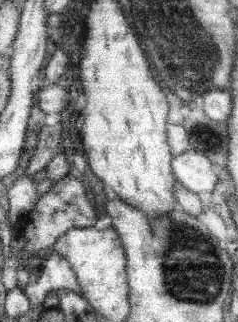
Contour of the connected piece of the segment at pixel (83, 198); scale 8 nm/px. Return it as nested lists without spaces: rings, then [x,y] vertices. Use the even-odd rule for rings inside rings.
[[[72,176],[61,180],[48,193],[45,193],[39,202],[39,206],[35,208],[35,212],[29,214],[23,220],[23,228],[19,230],[24,234],[26,246],[23,252],[26,256],[39,254],[45,248],[55,246],[57,241],[74,228],[95,227],[101,216],[95,208],[95,204],[89,200],[87,196],[87,188],[82,180]]]

